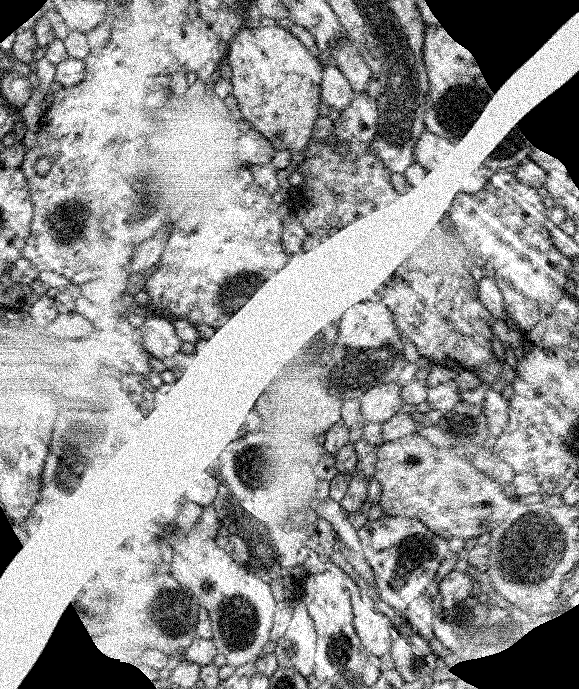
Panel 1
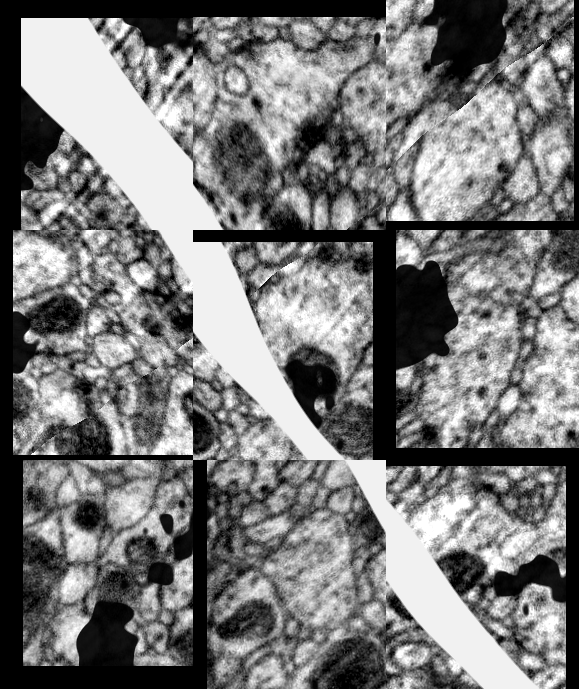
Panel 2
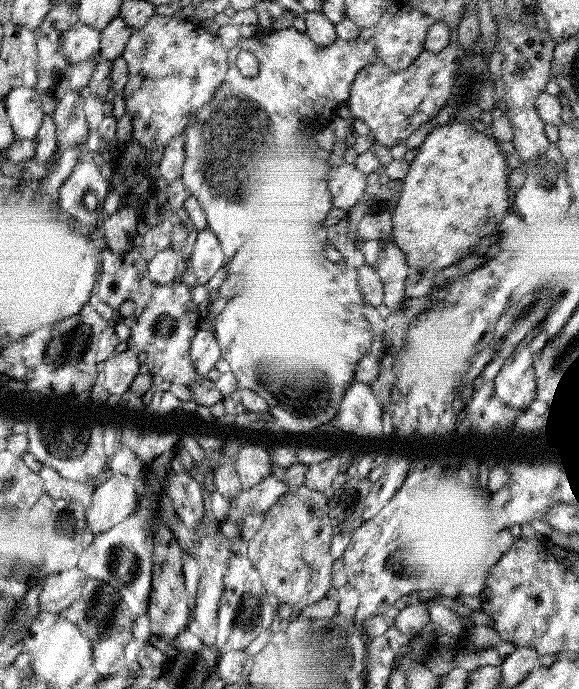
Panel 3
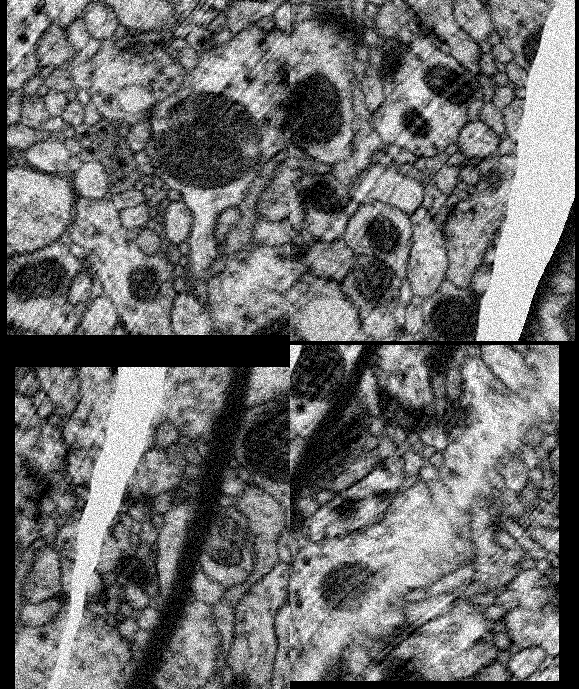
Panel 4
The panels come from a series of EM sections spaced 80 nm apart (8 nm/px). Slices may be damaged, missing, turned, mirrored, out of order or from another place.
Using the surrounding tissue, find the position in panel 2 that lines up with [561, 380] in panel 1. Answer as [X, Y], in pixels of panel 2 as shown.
[475, 520]

